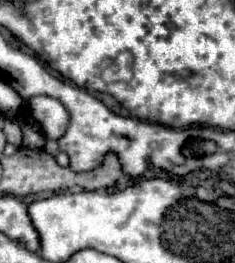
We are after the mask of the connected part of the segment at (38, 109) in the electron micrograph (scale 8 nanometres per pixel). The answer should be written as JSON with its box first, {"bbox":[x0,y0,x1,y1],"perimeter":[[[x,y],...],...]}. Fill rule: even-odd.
{"bbox":[28,96,68,138],"perimeter":[[[36,96],[28,100],[28,114],[42,126],[46,138],[60,138],[68,128],[68,110],[48,96]]]}

